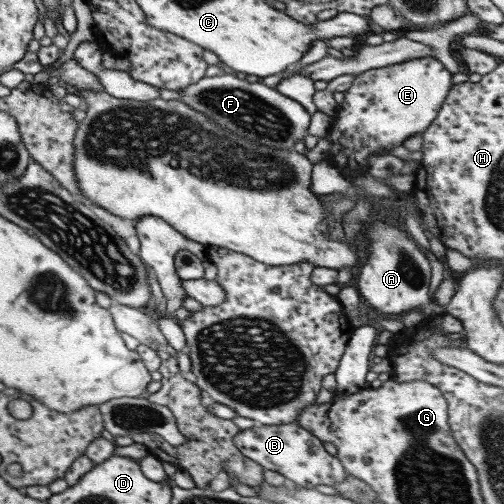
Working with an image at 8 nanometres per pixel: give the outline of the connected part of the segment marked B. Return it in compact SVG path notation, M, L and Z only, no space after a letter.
M297 422L282 425L261 425L248 430L238 431L234 445L248 459L260 464L266 470L273 470L285 476L292 485L315 489L319 484L342 482L347 475L337 456L331 456L323 443L310 431L301 428Z

